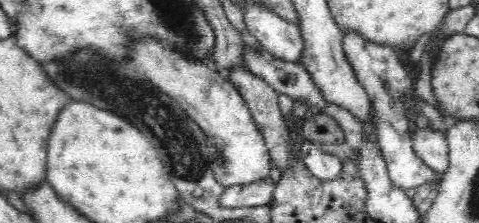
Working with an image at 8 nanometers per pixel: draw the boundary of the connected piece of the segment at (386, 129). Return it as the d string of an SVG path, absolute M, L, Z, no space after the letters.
M346 31L343 35L343 50L347 60L355 71L358 81L363 85L374 108L374 124L381 153L387 163L390 180L395 187L402 190L414 190L422 185L436 185L440 187L443 177L438 176L435 170L426 166L422 158L416 156L409 130L407 118L406 95L414 87L407 67L403 65L398 50L366 40L358 31Z

